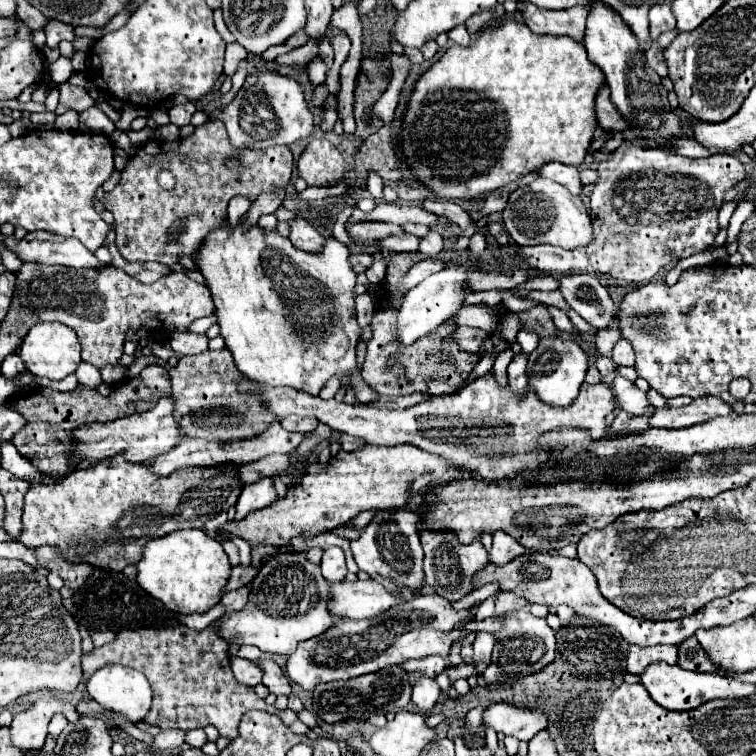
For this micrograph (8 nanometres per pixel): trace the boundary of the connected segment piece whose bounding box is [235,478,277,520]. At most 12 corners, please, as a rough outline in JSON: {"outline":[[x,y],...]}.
{"outline":[[271,478],[243,486],[235,518],[277,500]]}

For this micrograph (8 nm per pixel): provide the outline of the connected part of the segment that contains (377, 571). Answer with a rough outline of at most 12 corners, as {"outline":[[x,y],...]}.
{"outline":[[413,510],[377,512],[351,542],[357,566],[399,598],[421,590]]}

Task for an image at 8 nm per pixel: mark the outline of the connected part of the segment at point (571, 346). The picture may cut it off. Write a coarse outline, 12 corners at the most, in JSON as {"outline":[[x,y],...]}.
{"outline":[[541,338],[527,364],[543,402],[569,406],[589,356],[573,338]]}

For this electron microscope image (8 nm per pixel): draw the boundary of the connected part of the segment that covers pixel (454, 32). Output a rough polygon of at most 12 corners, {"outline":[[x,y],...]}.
{"outline":[[463,24],[447,32],[449,40],[467,46],[471,36]]}

